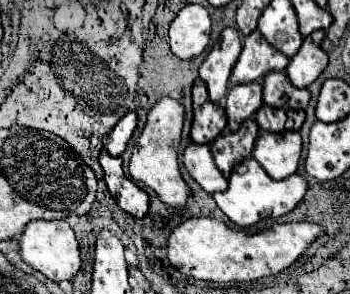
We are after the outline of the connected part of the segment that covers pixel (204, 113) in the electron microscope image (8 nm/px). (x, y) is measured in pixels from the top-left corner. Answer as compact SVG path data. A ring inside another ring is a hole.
M198 78L192 86L192 106L194 106L194 120L190 136L196 144L210 144L218 138L226 126L224 108L214 104L208 98L204 82Z

